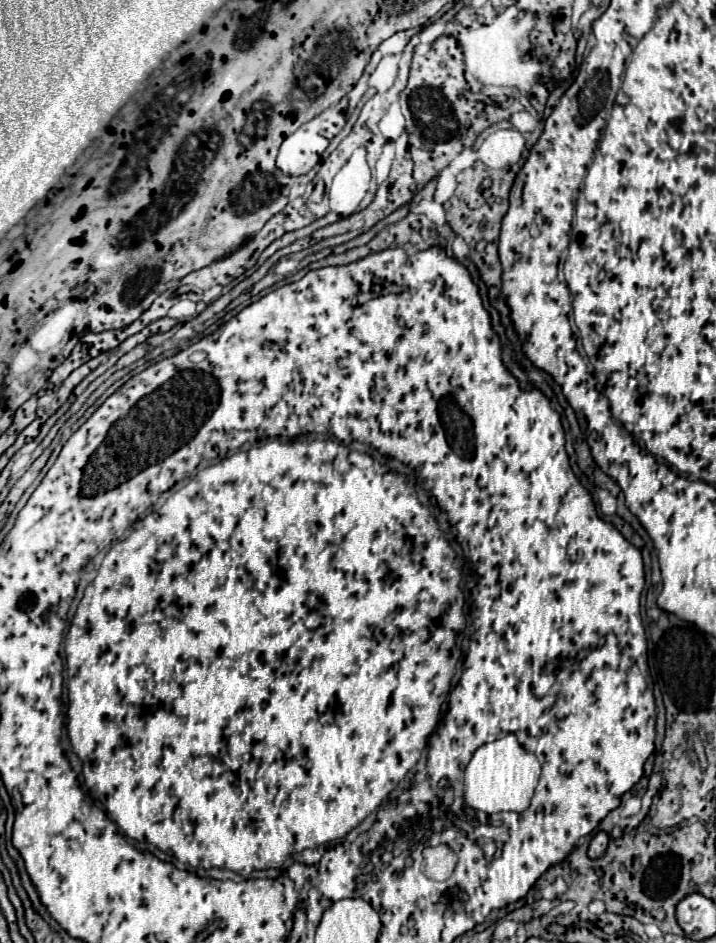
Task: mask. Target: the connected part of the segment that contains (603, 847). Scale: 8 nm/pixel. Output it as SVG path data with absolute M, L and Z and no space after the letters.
M599 831L593 839L591 839L591 845L589 845L589 857L591 859L599 859L605 855L607 851L607 843L609 843L609 835Z

